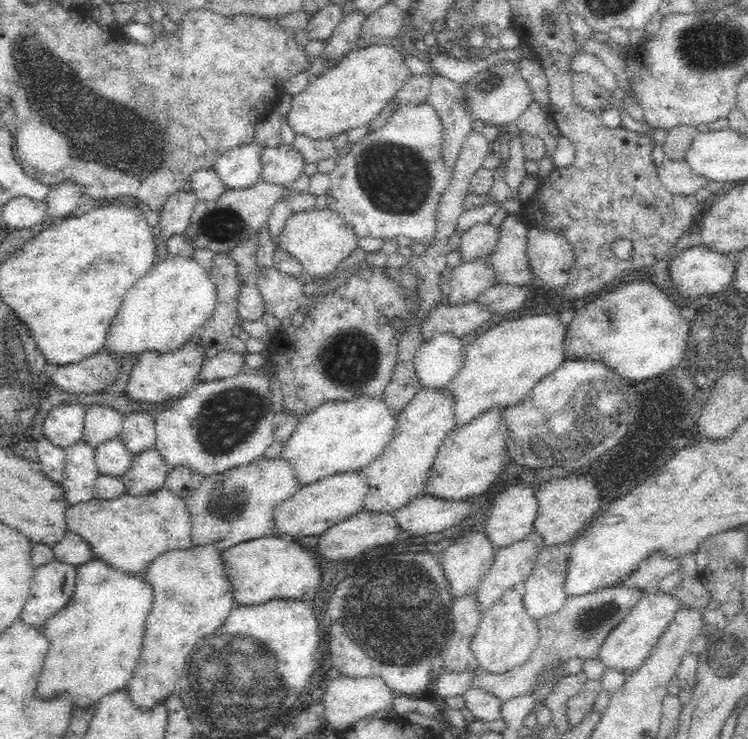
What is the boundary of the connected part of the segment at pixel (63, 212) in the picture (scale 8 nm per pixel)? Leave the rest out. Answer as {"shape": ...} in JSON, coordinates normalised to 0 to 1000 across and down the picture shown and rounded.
{"shape":[[[92,246],[67,254],[59,273],[59,302],[76,294],[88,294],[104,281],[110,265]]]}

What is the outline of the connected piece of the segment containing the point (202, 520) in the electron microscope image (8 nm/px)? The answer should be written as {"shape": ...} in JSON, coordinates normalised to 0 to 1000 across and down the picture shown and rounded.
{"shape":[[[349,618],[329,631],[271,645],[262,667],[245,677],[255,713],[255,742],[283,736],[287,746],[294,747],[314,736],[356,725],[364,687],[393,666],[398,662],[389,633],[370,621]]]}

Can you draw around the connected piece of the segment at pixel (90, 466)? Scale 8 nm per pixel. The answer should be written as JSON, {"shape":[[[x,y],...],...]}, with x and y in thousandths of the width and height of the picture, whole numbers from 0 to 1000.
{"shape":[[[107,595],[87,609],[86,628],[83,660],[88,681],[98,683],[123,675],[132,645],[127,629],[127,608]]]}

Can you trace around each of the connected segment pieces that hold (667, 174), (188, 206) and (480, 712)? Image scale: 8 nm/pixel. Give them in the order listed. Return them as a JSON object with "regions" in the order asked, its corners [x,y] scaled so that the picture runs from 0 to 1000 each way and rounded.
{"regions":[[[[888,212],[882,222],[876,223],[876,229],[885,252],[898,261],[921,264],[947,249],[945,244],[925,233],[913,214]]],[[[243,257],[226,263],[211,284],[211,311],[219,326],[241,317],[250,306],[262,271],[254,261]]],[[[631,928],[622,942],[624,942],[624,958],[631,962],[639,974],[650,977],[672,973],[672,947],[652,931]]]]}

